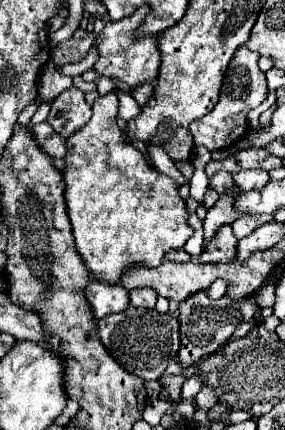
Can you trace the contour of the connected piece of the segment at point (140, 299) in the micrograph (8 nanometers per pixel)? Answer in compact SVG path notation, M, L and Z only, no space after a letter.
M144 287L144 289L132 289L132 291L130 291L130 303L132 303L134 307L154 309L156 301L158 301L158 293L156 293L154 289Z

